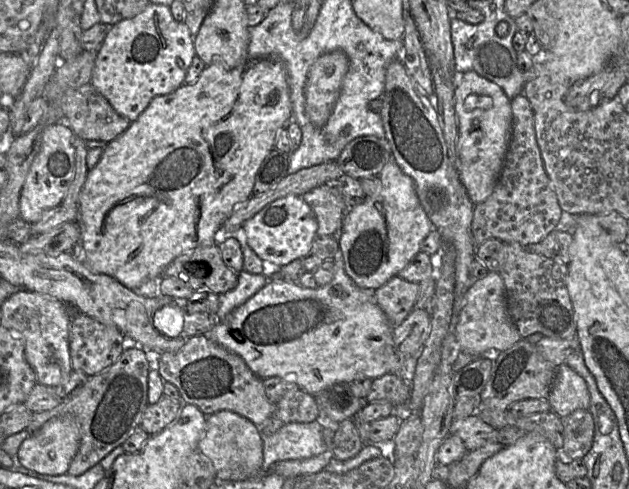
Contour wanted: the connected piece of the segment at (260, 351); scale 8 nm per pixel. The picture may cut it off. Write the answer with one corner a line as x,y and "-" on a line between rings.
341,250
337,251
336,255
334,256
333,264
334,276
332,281
325,286
318,286
314,289
304,288
298,284
298,282
289,282
283,279
270,279
266,286
264,286
244,304
234,309
230,314
227,315
224,321
218,322
209,332
205,333
204,336
224,347
225,349
239,355
245,361
251,371
262,380
269,377
280,377
287,382
297,384
300,389
313,396
316,396
322,390
335,383
351,383
353,380
359,377
375,379
384,374
405,374
406,358
412,358
412,356
404,356
396,349
393,342
394,325
390,323
386,314
378,305
375,298
375,290
358,287
347,275
345,272
344,260

